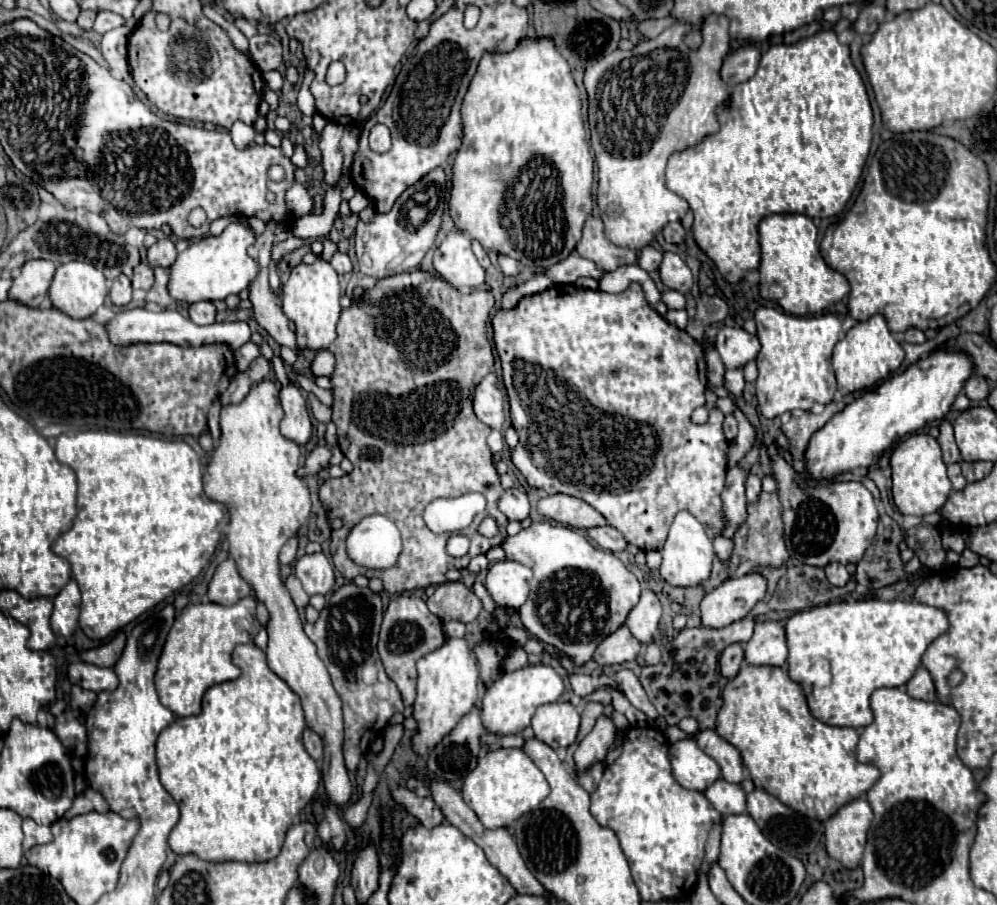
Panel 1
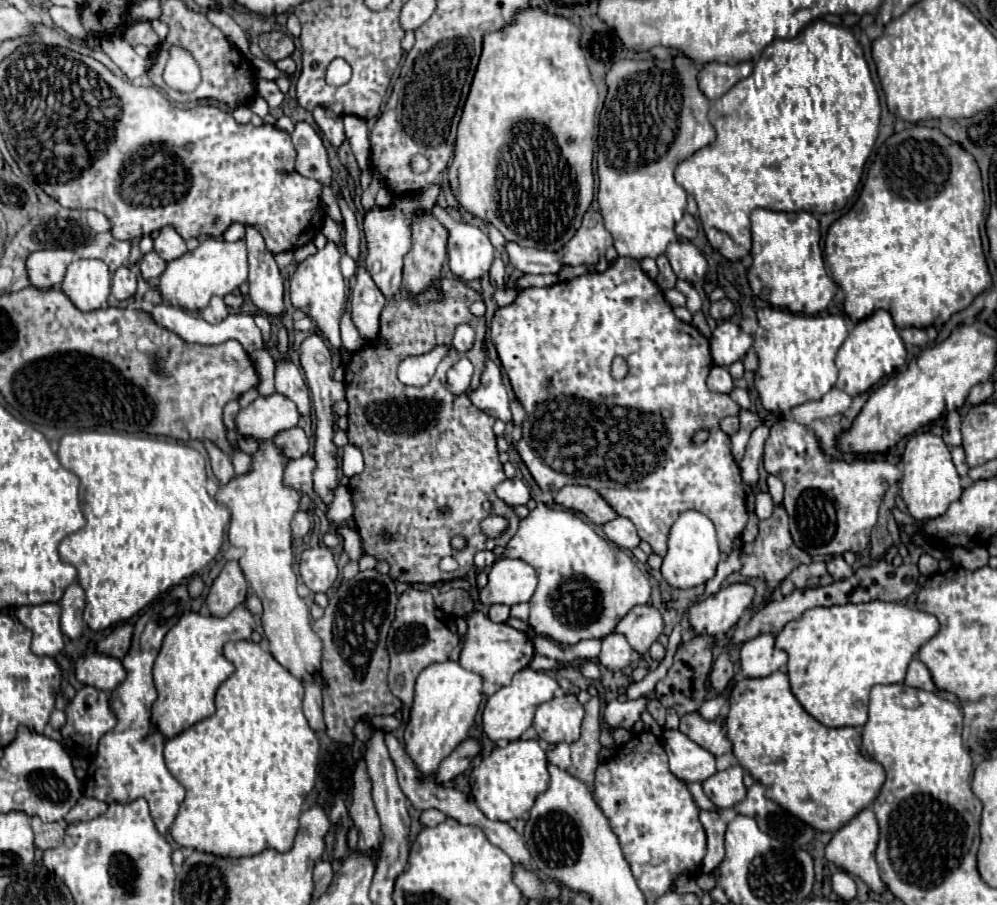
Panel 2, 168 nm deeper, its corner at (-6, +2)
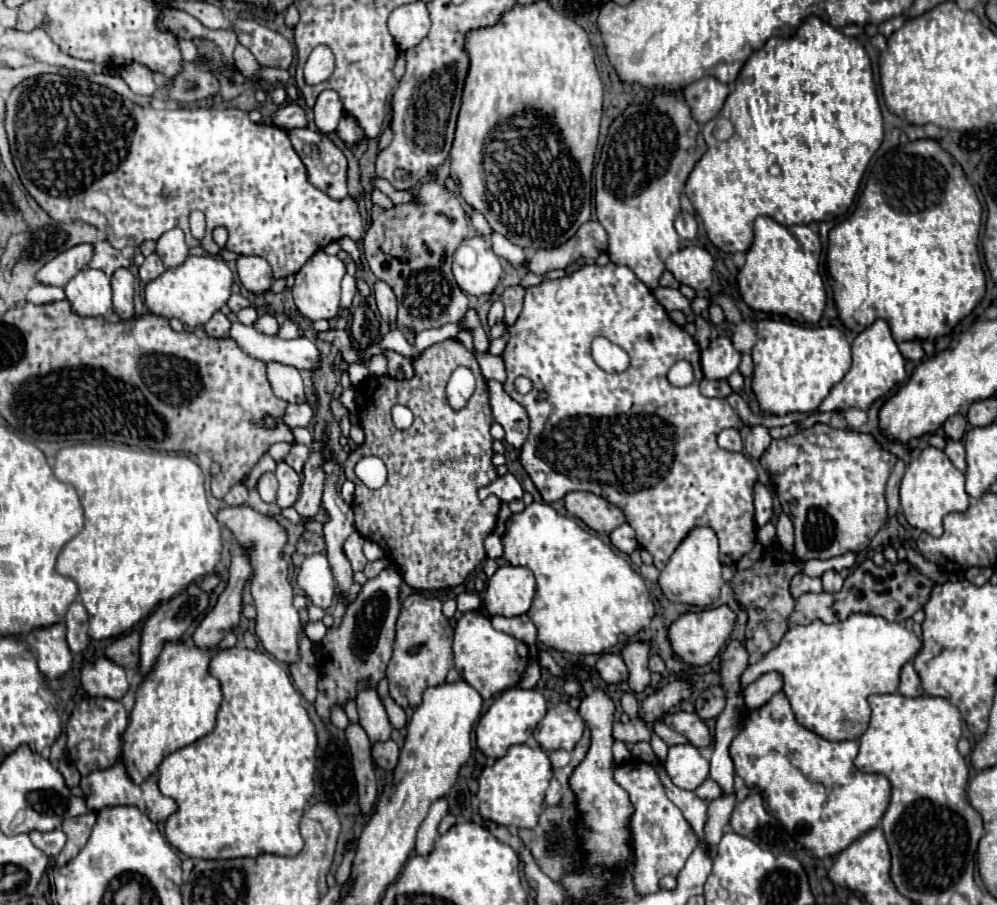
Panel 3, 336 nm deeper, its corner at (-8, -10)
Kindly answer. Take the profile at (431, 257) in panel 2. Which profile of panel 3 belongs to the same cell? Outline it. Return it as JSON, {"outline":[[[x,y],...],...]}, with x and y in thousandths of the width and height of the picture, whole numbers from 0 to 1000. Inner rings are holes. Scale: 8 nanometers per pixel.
{"outline":[[[425,200],[419,207],[415,222],[387,231],[381,235],[379,242],[373,244],[371,253],[365,260],[365,282],[377,308],[387,310],[399,330],[401,361],[415,368],[421,368],[425,364],[441,364],[443,359],[459,357],[463,348],[469,344],[469,328],[459,317],[451,297],[453,282],[457,273],[467,264],[467,260],[469,260],[469,242],[459,213],[455,213],[447,204],[441,204],[439,200]]]}

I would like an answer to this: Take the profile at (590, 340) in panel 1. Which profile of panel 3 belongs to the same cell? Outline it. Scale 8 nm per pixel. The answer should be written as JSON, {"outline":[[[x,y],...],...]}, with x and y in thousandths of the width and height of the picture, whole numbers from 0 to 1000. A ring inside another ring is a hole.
{"outline":[[[588,291],[584,293],[582,297],[578,297],[576,302],[564,306],[564,308],[548,308],[544,310],[542,315],[538,317],[530,317],[528,319],[528,326],[526,326],[526,341],[520,350],[520,355],[512,361],[512,377],[508,379],[508,386],[504,390],[506,394],[506,401],[508,401],[508,421],[506,421],[506,432],[516,441],[520,443],[522,448],[528,450],[530,459],[532,459],[532,481],[524,494],[524,503],[522,503],[522,512],[524,516],[530,520],[532,529],[536,531],[538,540],[542,543],[544,551],[548,556],[554,556],[554,554],[560,554],[564,551],[568,545],[572,543],[592,543],[592,545],[598,545],[602,549],[606,549],[608,554],[616,556],[618,560],[622,560],[628,569],[628,576],[636,582],[638,587],[638,596],[642,600],[642,604],[646,604],[654,615],[656,615],[656,624],[660,629],[664,629],[672,613],[676,611],[676,607],[688,596],[688,591],[696,585],[696,582],[712,582],[716,585],[718,593],[720,593],[720,600],[722,600],[722,620],[726,624],[736,624],[740,622],[756,602],[758,598],[758,578],[756,578],[756,536],[760,534],[760,520],[758,516],[754,514],[754,509],[744,503],[744,501],[732,501],[732,498],[726,498],[720,494],[718,490],[718,483],[724,474],[730,474],[730,472],[744,472],[744,463],[736,456],[736,452],[730,448],[728,441],[710,441],[710,439],[704,439],[704,434],[700,432],[700,423],[704,419],[704,408],[702,408],[702,388],[700,388],[700,381],[696,379],[696,375],[682,361],[678,359],[668,341],[660,335],[660,330],[656,328],[656,324],[644,313],[640,310],[640,306],[630,297],[630,295],[622,295],[622,293],[616,293],[616,291],[610,291],[606,295],[598,293],[598,291]],[[644,368],[648,368],[648,375],[644,372]],[[596,372],[608,372],[612,375],[614,379],[618,379],[620,383],[624,383],[630,392],[632,392],[632,406],[626,410],[626,412],[608,412],[604,410],[596,399],[594,399],[594,392],[592,392],[592,379]],[[678,399],[692,399],[694,408],[696,408],[696,423],[690,425],[690,428],[676,428],[670,423],[668,414],[670,414],[670,408],[678,401]],[[520,414],[526,414],[534,421],[534,432],[530,436],[522,436],[518,430],[516,430],[516,419]],[[546,432],[550,439],[548,441],[540,441],[540,434]],[[614,494],[618,494],[618,498],[628,498],[628,503],[614,503]],[[626,494],[626,496],[622,496]],[[604,496],[604,498],[602,498]],[[608,496],[608,498],[606,498]]]}

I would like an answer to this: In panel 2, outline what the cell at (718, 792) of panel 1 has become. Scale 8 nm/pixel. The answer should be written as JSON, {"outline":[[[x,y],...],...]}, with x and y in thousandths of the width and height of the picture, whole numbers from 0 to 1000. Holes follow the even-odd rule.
{"outline":[[[734,845],[718,856],[710,859],[706,865],[706,876],[724,894],[734,894],[748,881],[748,870],[744,865],[744,848]]]}

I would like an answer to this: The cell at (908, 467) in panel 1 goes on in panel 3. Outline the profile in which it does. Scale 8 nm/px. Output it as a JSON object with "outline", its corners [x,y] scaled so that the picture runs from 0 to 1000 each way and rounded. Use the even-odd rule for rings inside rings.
{"outline":[[[929,494],[921,507],[911,512],[909,525],[903,536],[903,554],[907,571],[915,582],[941,593],[945,591],[947,569],[957,565],[969,565],[973,549],[967,543],[967,523],[953,512],[947,498],[939,494]]]}

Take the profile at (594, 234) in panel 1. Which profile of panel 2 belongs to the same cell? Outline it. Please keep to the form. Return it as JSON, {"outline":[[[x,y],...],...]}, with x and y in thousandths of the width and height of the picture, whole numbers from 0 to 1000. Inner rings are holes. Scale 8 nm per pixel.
{"outline":[[[590,233],[580,257],[564,273],[562,284],[568,293],[598,293],[614,271],[612,257],[606,253],[606,242],[600,233]]]}

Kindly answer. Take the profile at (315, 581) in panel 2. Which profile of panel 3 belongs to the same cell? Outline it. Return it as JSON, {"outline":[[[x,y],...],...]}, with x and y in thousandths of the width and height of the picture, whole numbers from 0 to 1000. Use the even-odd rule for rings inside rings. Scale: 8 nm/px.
{"outline":[[[315,611],[305,618],[299,633],[299,649],[305,651],[313,669],[321,673],[329,673],[333,669],[337,657],[337,644],[327,613]]]}

